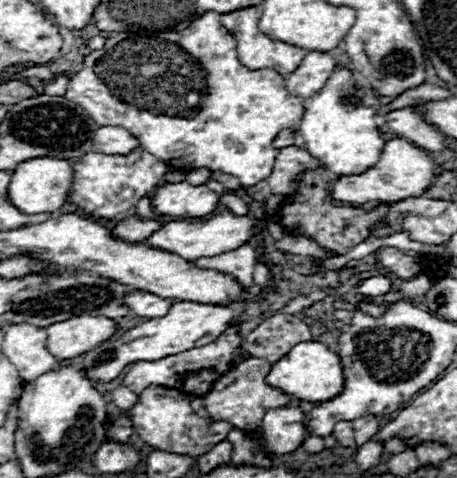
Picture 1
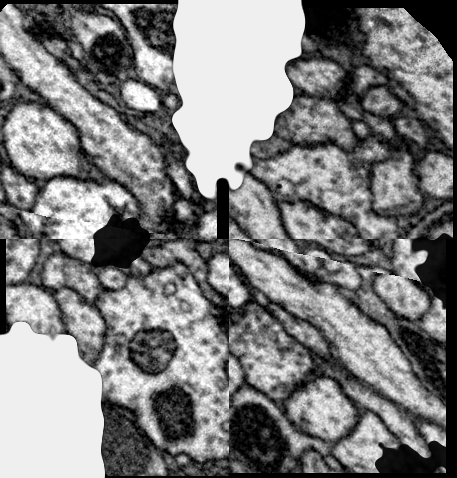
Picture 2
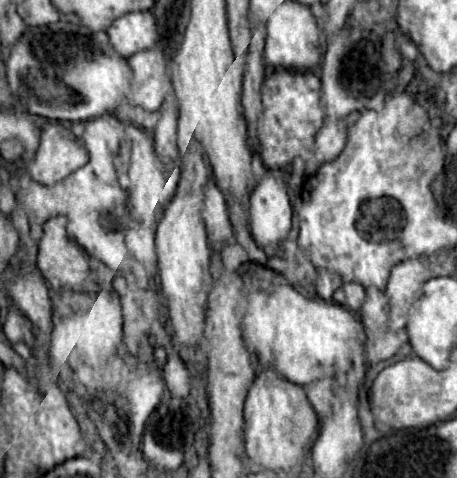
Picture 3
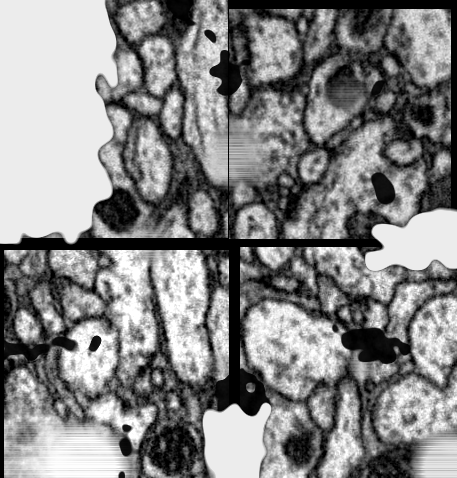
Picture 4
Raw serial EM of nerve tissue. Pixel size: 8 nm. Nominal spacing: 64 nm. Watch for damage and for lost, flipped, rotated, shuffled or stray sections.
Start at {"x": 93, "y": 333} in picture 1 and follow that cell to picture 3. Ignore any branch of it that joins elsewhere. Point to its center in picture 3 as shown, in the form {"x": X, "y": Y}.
{"x": 150, "y": 84}

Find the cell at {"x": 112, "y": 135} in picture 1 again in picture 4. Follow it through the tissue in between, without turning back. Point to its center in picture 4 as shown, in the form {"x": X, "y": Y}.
{"x": 313, "y": 166}

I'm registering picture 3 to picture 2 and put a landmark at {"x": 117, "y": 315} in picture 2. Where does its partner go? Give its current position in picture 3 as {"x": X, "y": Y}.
{"x": 378, "y": 267}

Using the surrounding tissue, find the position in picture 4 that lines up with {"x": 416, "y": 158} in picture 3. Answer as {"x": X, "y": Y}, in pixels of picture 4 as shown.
{"x": 403, "y": 176}

